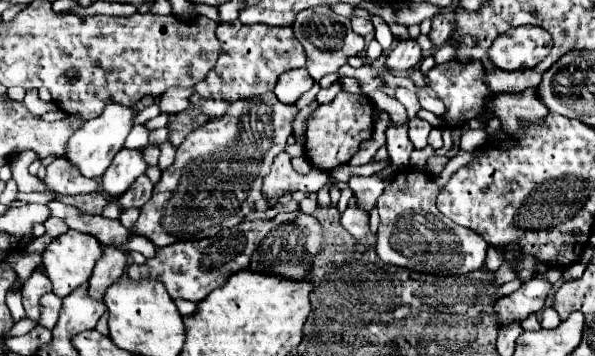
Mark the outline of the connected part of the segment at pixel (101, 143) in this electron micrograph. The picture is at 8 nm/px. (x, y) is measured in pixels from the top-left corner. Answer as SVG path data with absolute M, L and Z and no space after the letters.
M118 104L106 106L106 110L98 118L88 120L80 130L74 132L74 136L68 142L66 158L76 168L80 168L80 172L86 178L98 178L98 176L102 176L104 170L110 166L114 154L124 146L124 140L130 134L136 116L138 116L138 110L134 106L118 106Z

